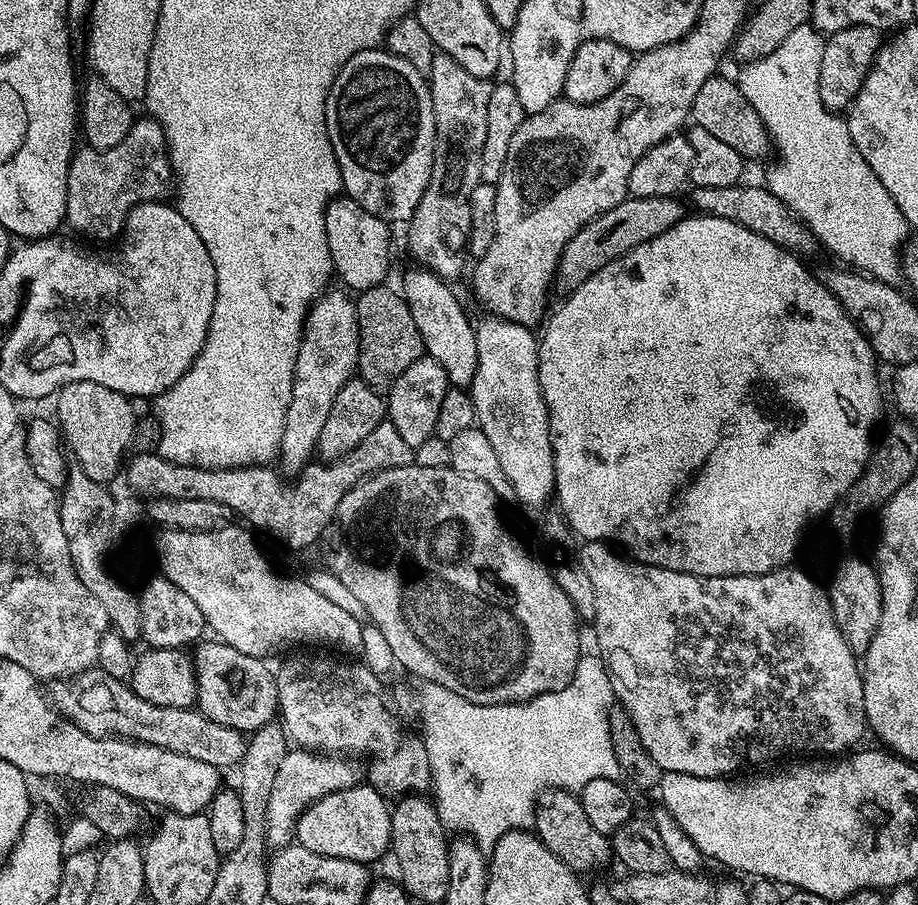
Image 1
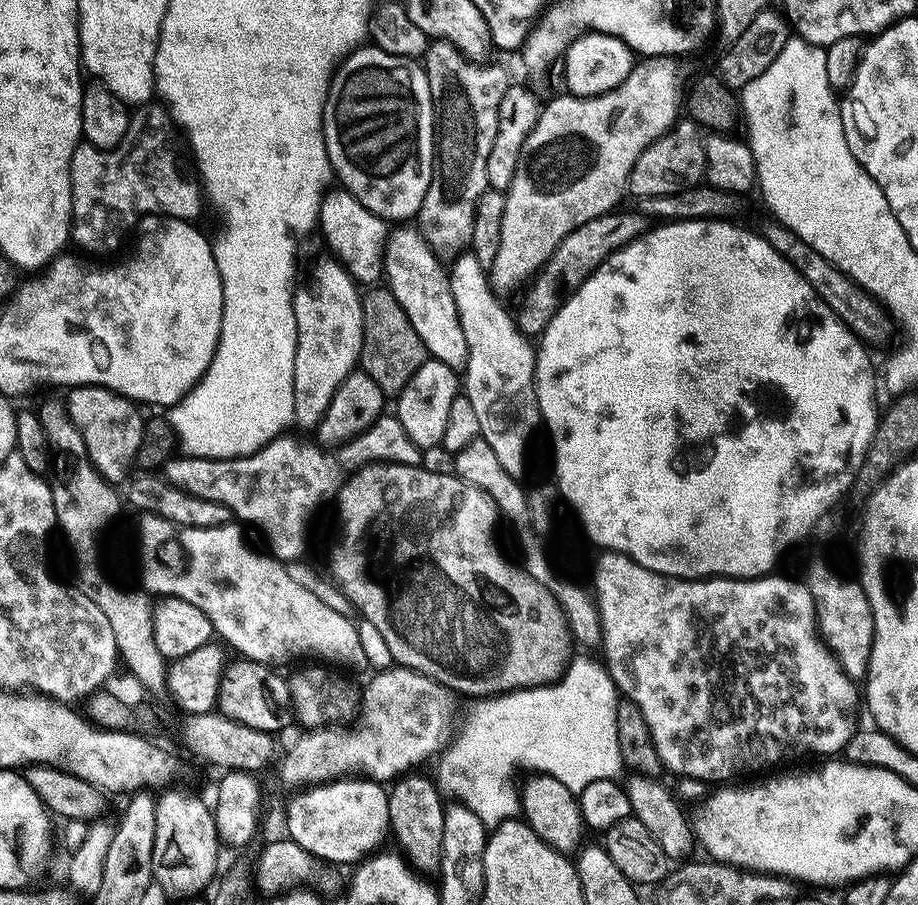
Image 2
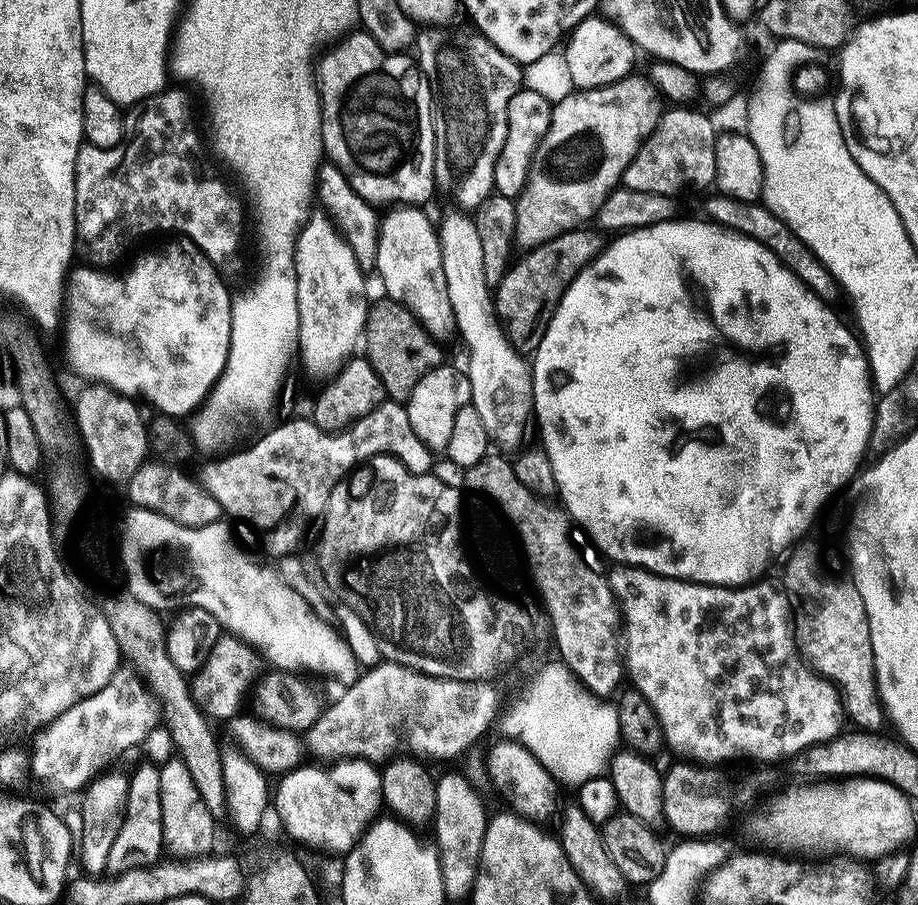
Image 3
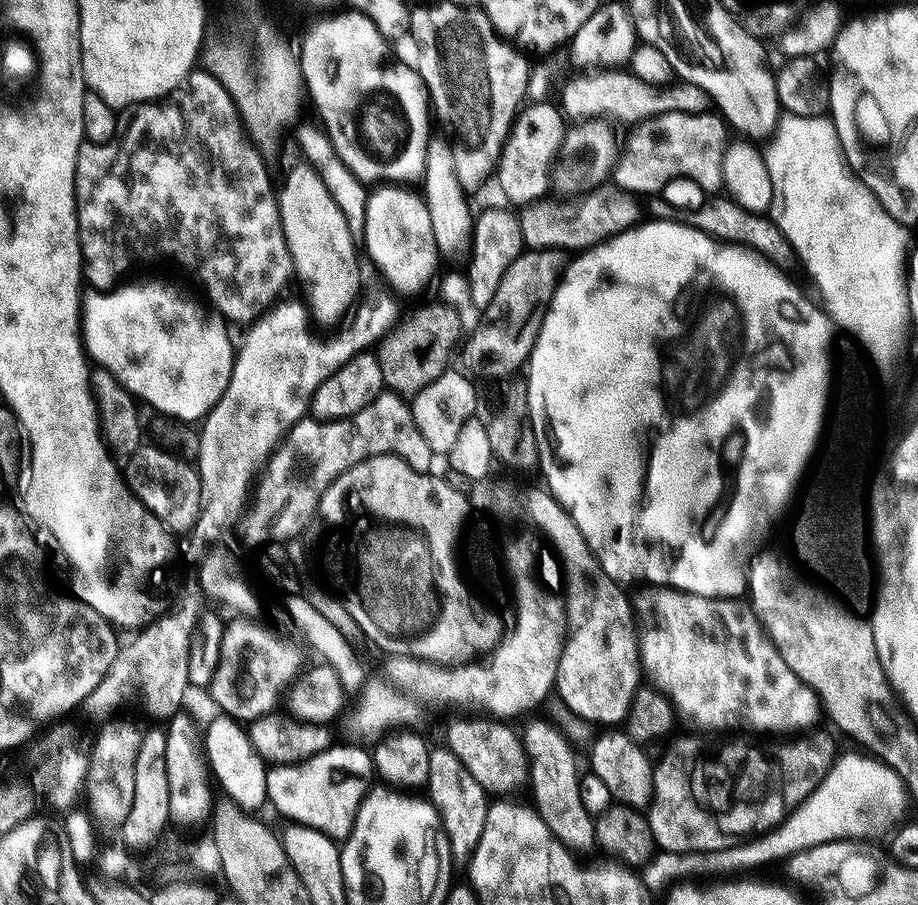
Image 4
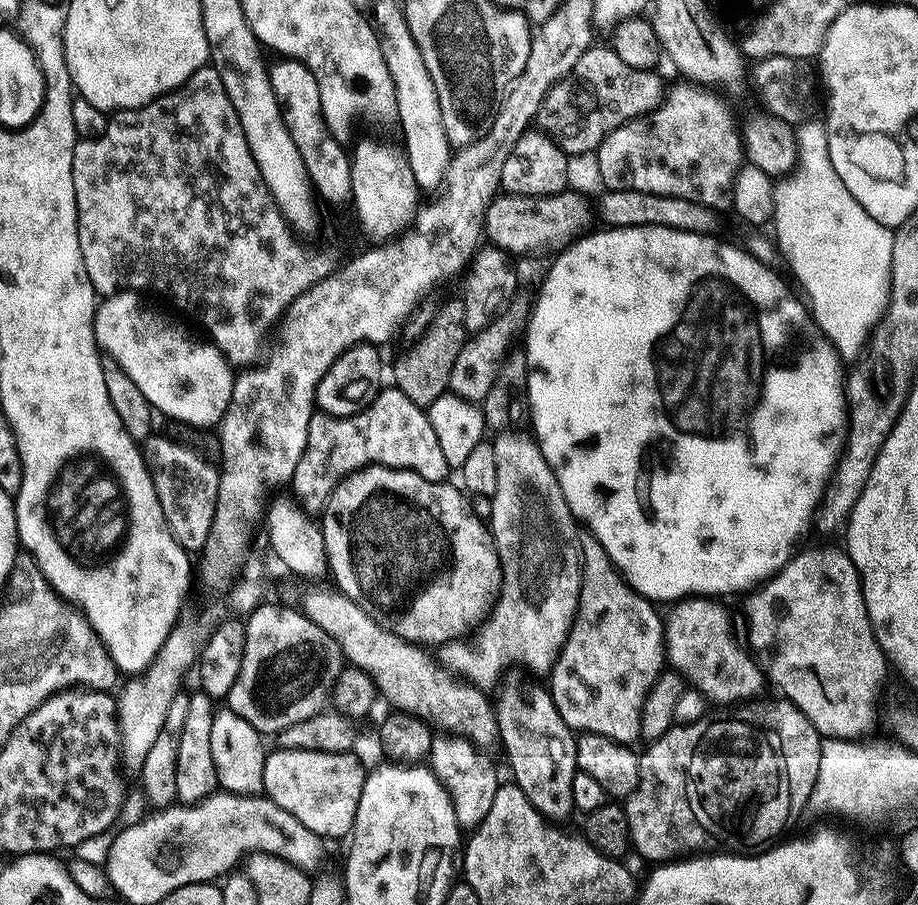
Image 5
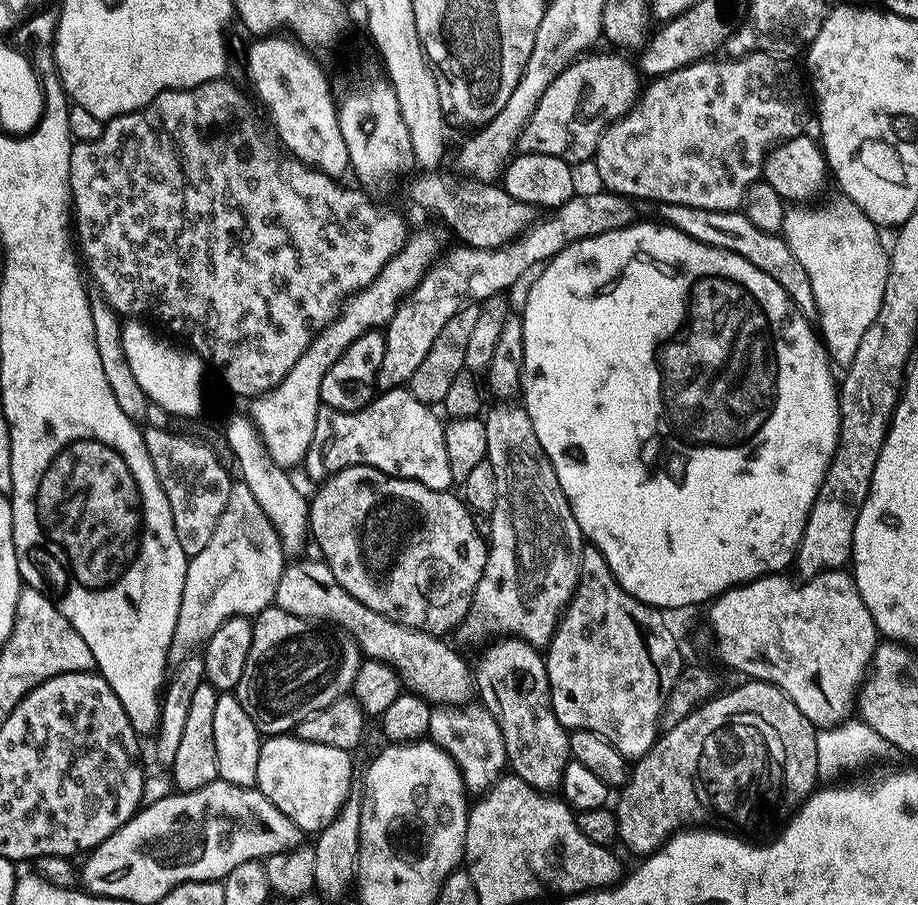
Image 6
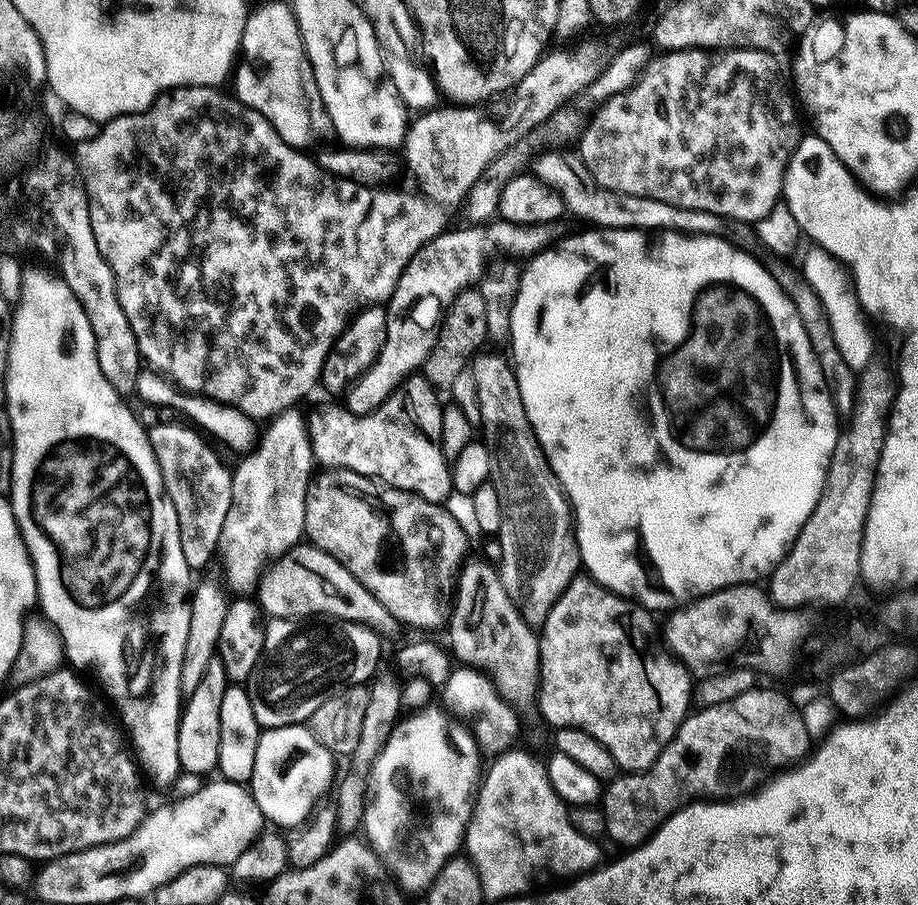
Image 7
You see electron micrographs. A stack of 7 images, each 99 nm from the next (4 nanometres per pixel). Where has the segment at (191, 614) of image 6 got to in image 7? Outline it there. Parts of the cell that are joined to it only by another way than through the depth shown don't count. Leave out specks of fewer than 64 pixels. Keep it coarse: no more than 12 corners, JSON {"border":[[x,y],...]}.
{"border":[[296,408],[233,469],[217,555],[235,595],[303,539],[315,460]]}

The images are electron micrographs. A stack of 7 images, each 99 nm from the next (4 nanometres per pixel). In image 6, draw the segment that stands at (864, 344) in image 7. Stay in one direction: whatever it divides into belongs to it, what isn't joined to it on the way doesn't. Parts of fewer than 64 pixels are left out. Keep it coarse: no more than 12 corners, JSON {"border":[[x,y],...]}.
{"border":[[785,211],[831,363],[878,318],[890,256],[877,225]]}

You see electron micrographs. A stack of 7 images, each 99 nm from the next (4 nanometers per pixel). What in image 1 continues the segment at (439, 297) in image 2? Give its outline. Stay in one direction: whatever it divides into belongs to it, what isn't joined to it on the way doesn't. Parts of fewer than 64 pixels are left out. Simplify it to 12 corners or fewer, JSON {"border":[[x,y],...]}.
{"border":[[419,266],[402,295],[449,385],[478,370],[473,321],[449,281]]}

